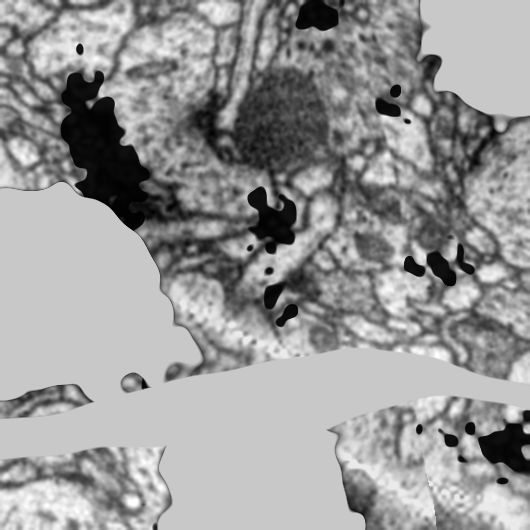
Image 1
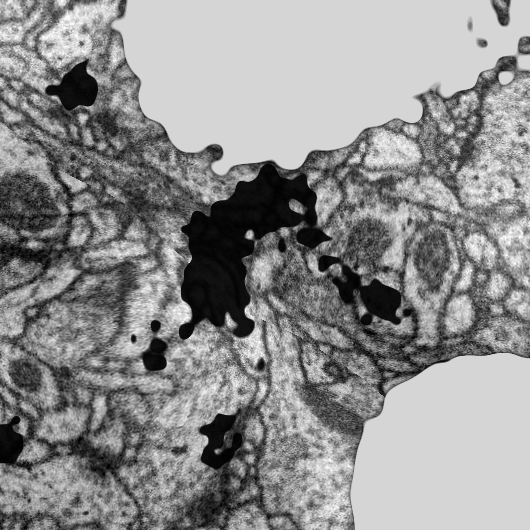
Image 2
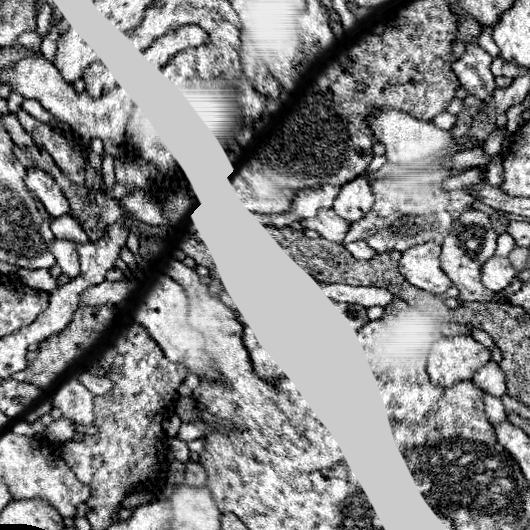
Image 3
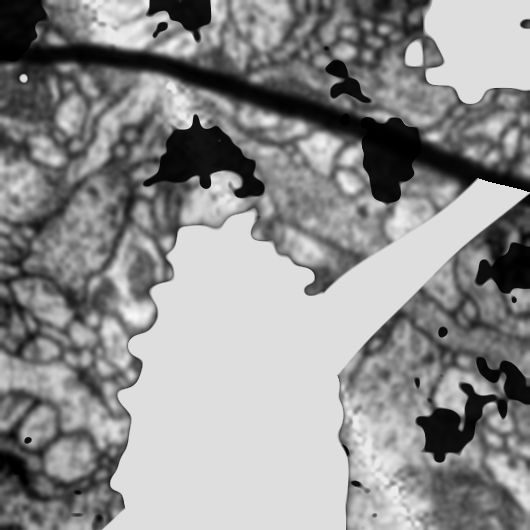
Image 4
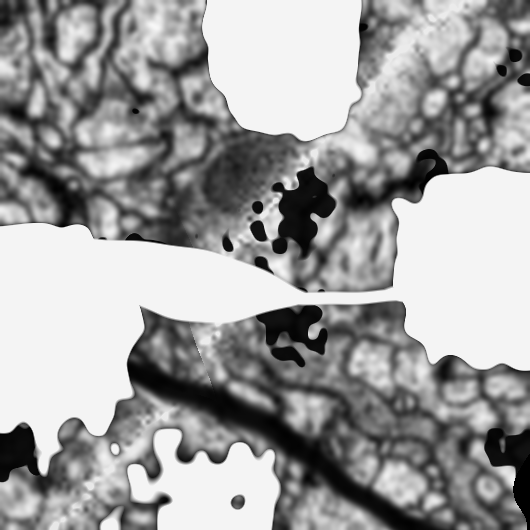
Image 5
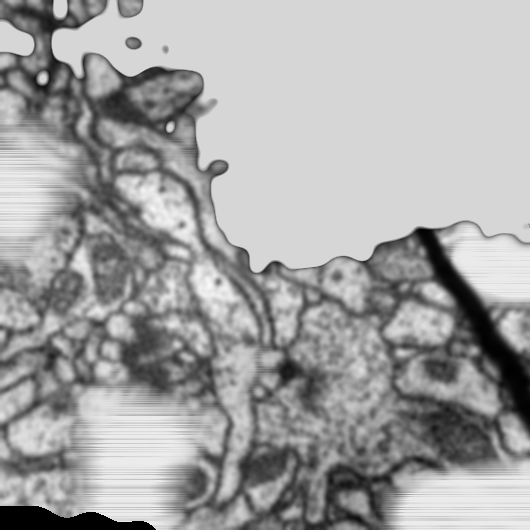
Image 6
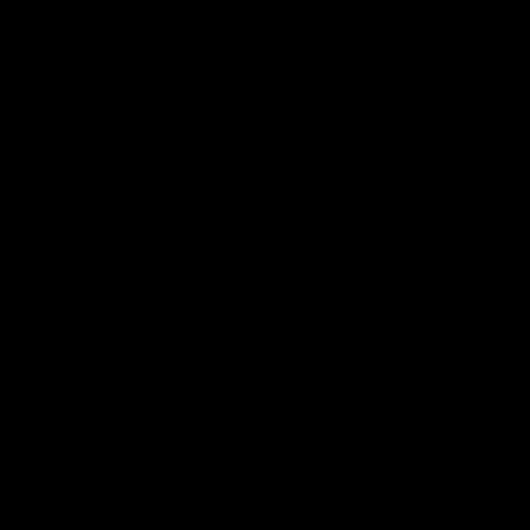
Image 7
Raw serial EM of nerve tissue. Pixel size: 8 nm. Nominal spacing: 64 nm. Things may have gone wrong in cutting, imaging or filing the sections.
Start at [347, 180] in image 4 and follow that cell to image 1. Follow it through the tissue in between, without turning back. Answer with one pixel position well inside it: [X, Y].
[326, 262]

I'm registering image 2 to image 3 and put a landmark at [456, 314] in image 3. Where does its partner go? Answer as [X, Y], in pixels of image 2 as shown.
[416, 356]

